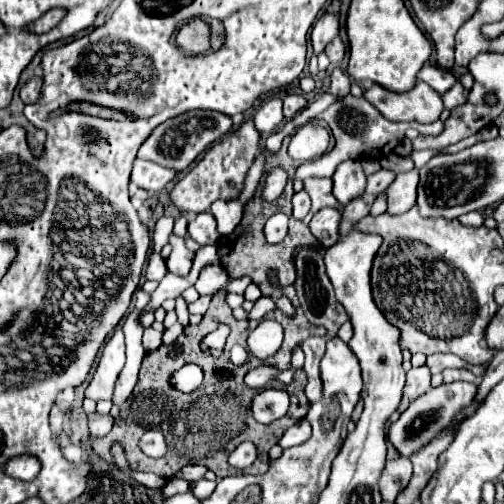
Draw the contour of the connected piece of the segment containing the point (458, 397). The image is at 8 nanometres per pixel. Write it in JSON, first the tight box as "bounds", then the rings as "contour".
{"bounds":[389,381,477,457],"contour":[[[455,381],[455,383],[443,383],[431,391],[427,391],[423,397],[415,399],[407,411],[401,413],[399,421],[395,421],[389,427],[389,441],[397,447],[397,451],[403,457],[409,457],[409,453],[413,453],[415,449],[419,449],[421,445],[429,443],[437,433],[441,433],[441,429],[445,429],[449,425],[449,421],[453,419],[453,415],[469,405],[475,399],[477,393],[477,385],[473,383],[465,383],[465,381]]]}

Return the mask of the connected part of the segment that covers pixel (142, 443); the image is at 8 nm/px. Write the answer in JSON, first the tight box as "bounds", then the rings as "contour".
{"bounds":[139,429,167,458],"contour":[[[159,429],[145,433],[139,441],[139,447],[146,455],[159,458],[167,452],[165,438]]]}

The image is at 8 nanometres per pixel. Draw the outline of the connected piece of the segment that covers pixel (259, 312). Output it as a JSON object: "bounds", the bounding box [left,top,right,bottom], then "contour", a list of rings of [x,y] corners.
{"bounds":[249,297,275,319],"contour":[[[259,297],[253,305],[253,309],[249,311],[249,319],[261,319],[263,315],[267,315],[273,309],[275,309],[275,303],[271,297]]]}

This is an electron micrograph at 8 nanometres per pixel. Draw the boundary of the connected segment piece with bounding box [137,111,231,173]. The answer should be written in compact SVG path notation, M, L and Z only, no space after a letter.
M191 111L191 113L183 113L179 117L173 117L173 119L165 121L161 127L157 127L147 137L147 141L141 145L137 157L139 159L147 159L147 161L155 161L155 163L159 163L163 167L169 167L169 169L181 173L205 149L209 149L213 145L213 141L219 141L229 131L231 131L231 119L225 117L223 113L211 113L211 111Z

